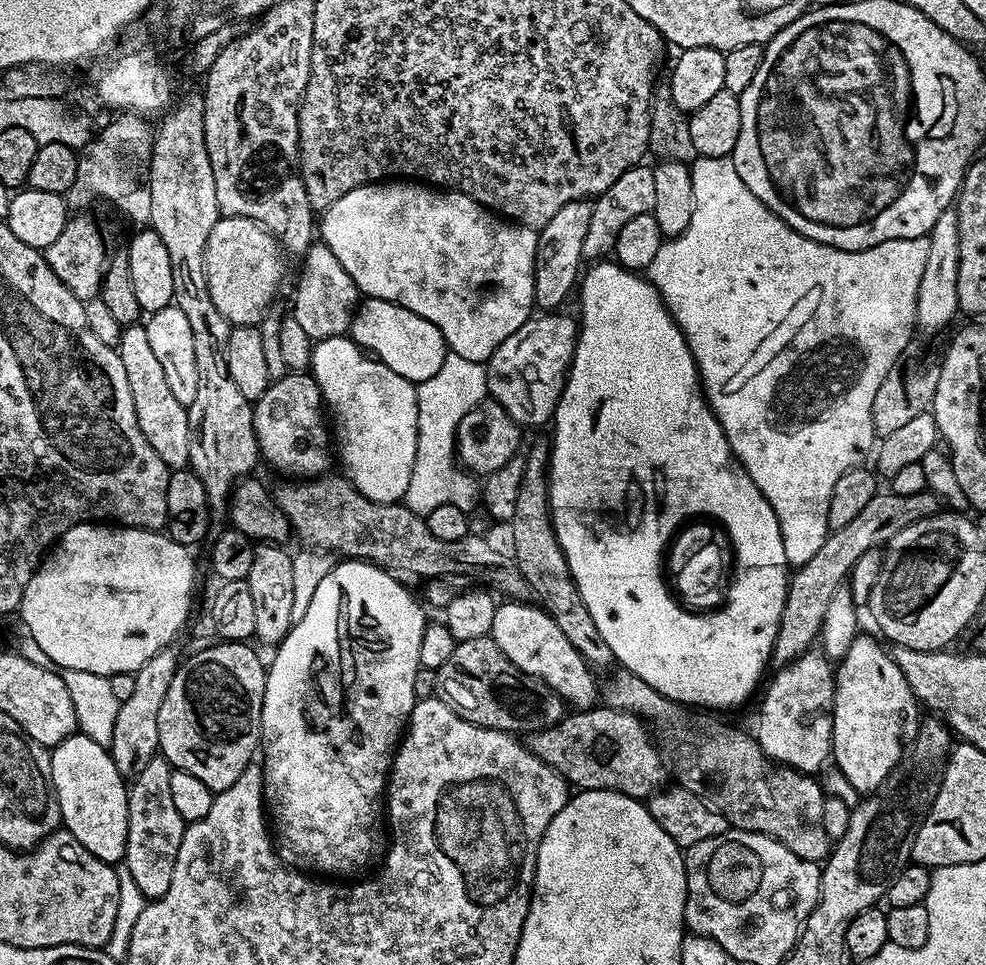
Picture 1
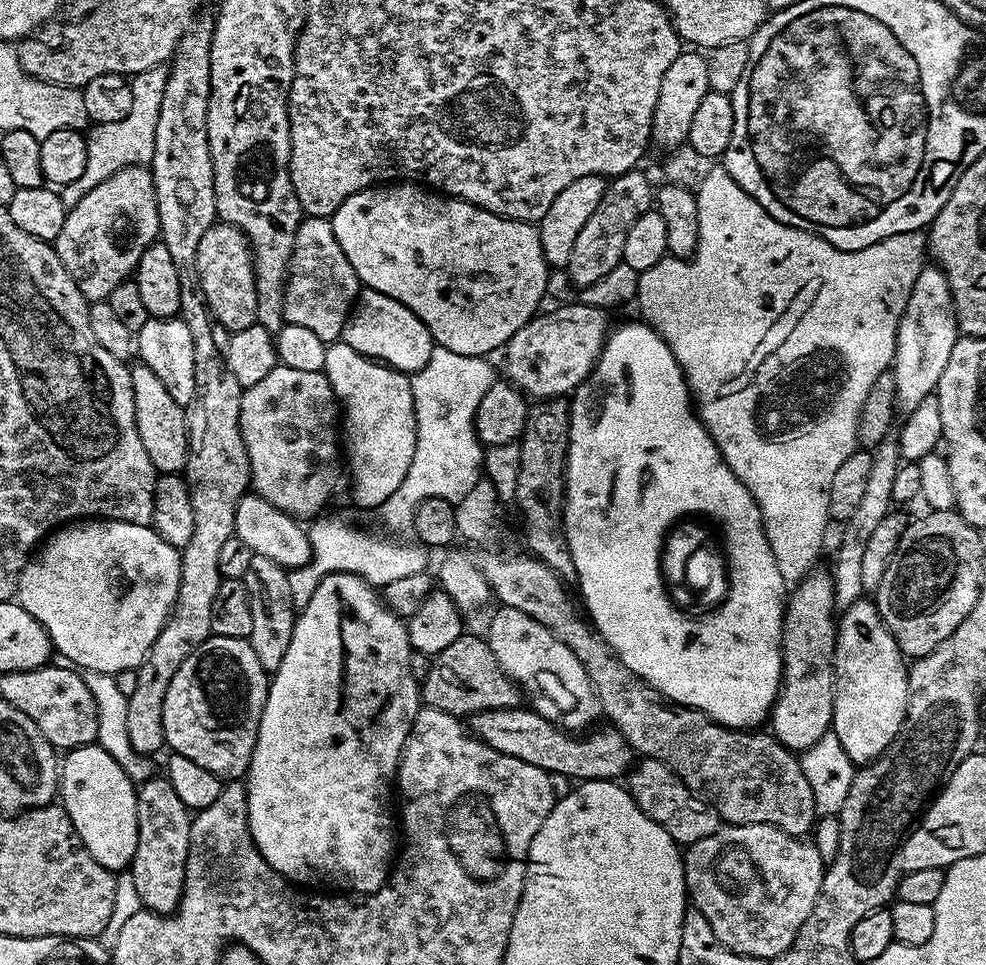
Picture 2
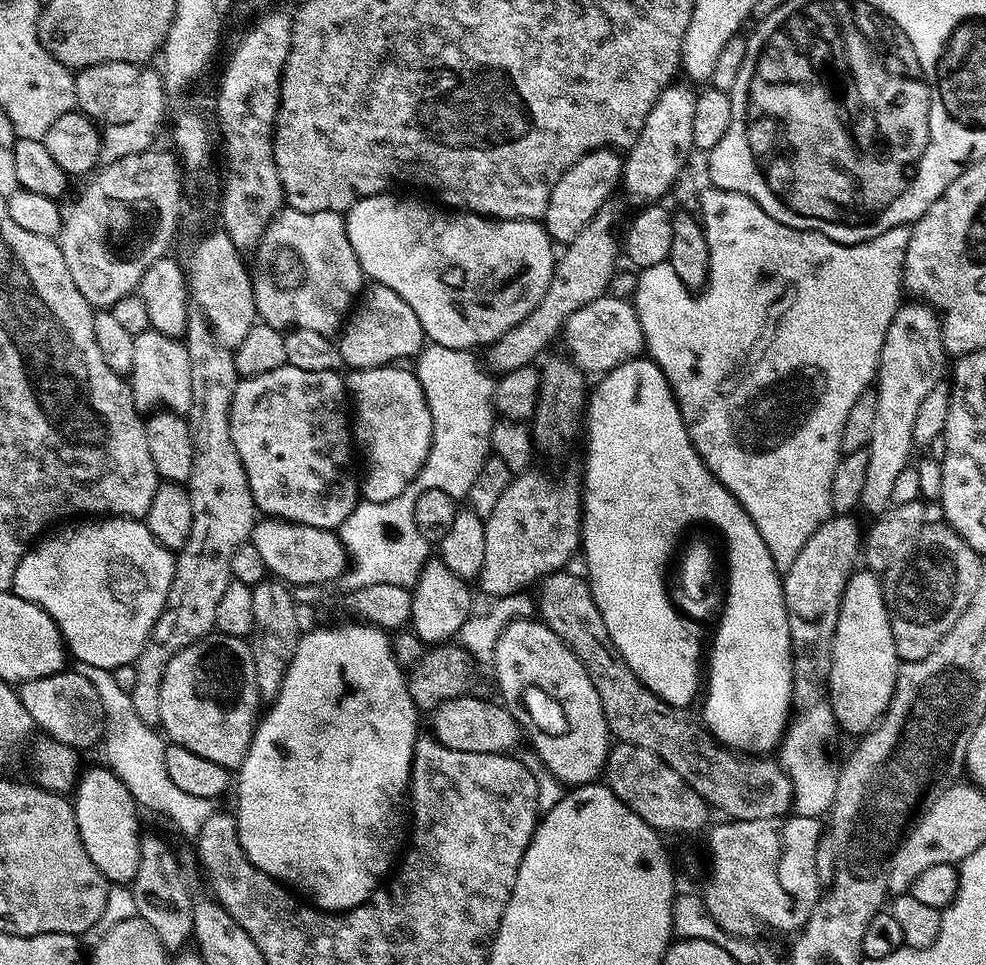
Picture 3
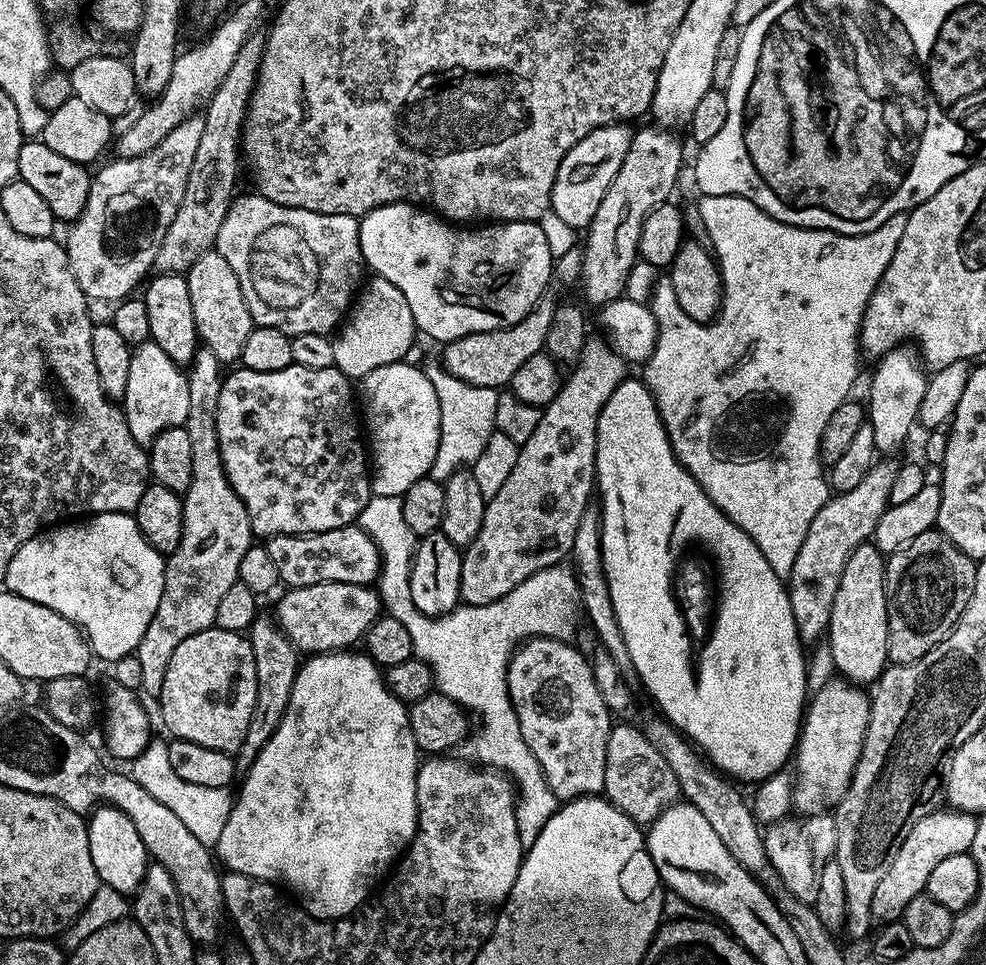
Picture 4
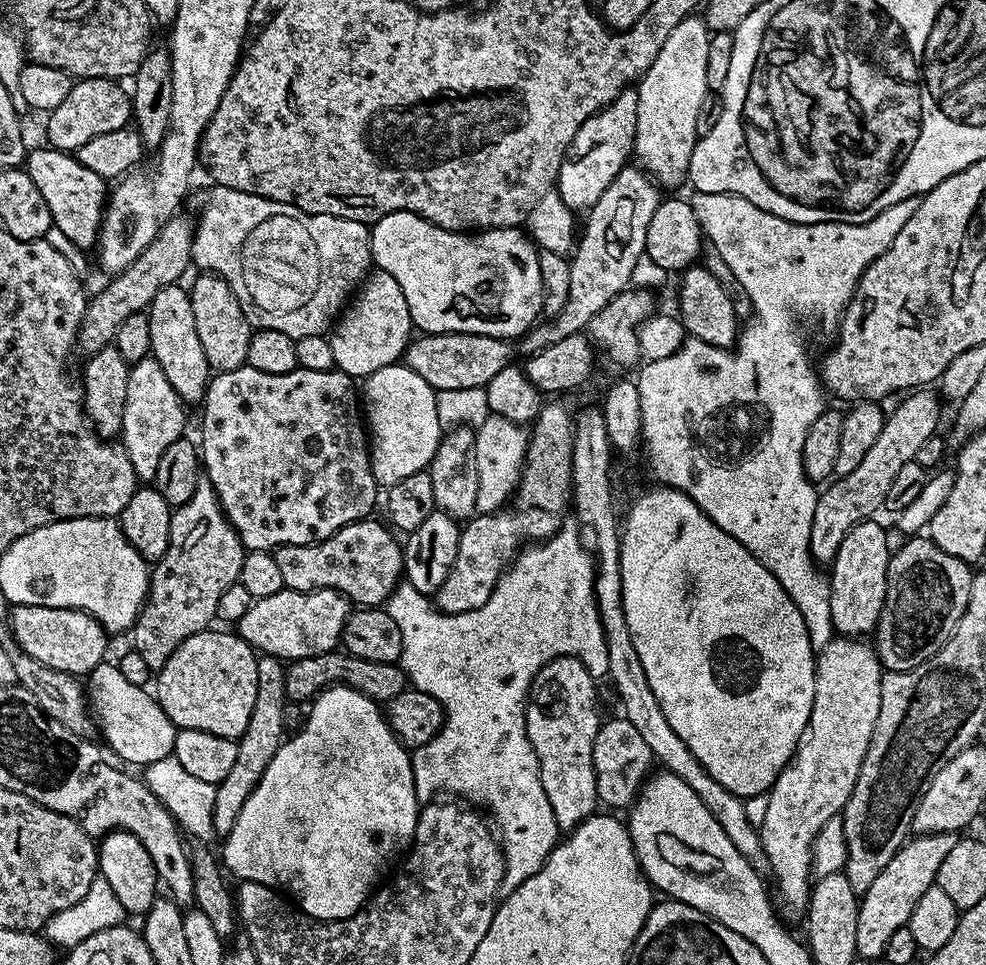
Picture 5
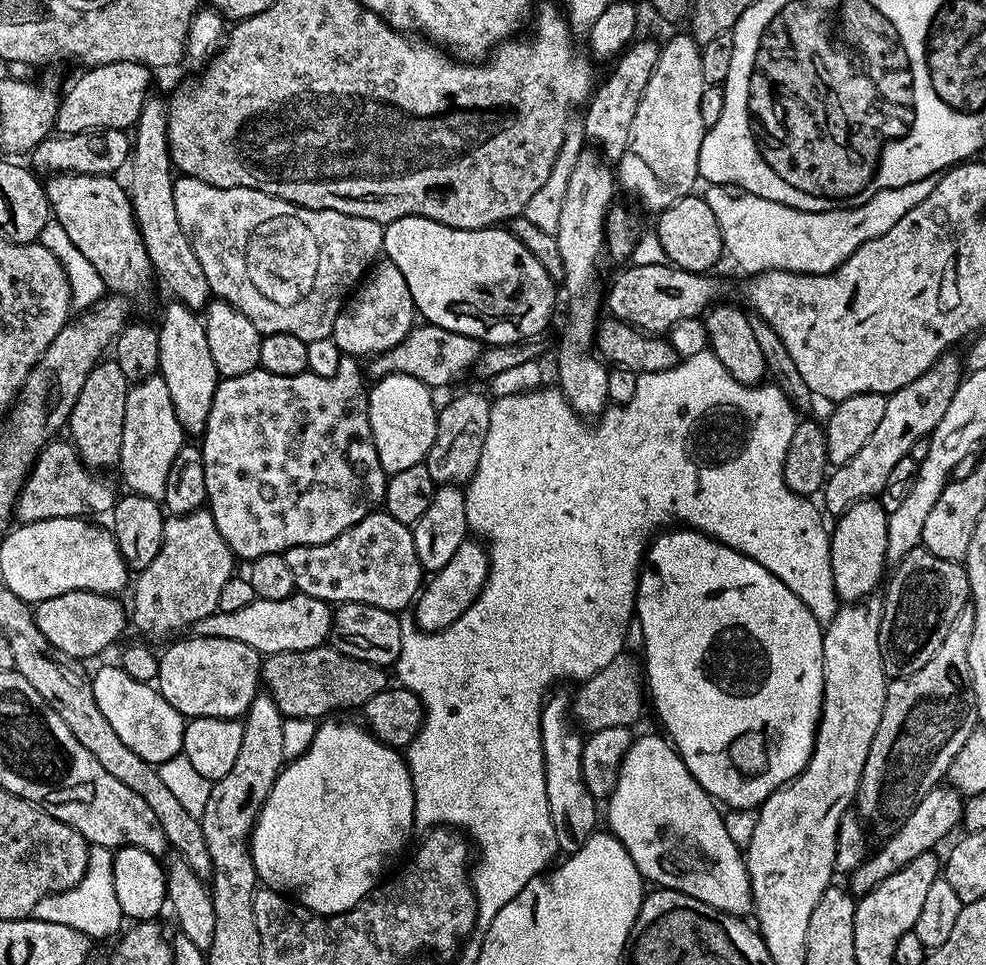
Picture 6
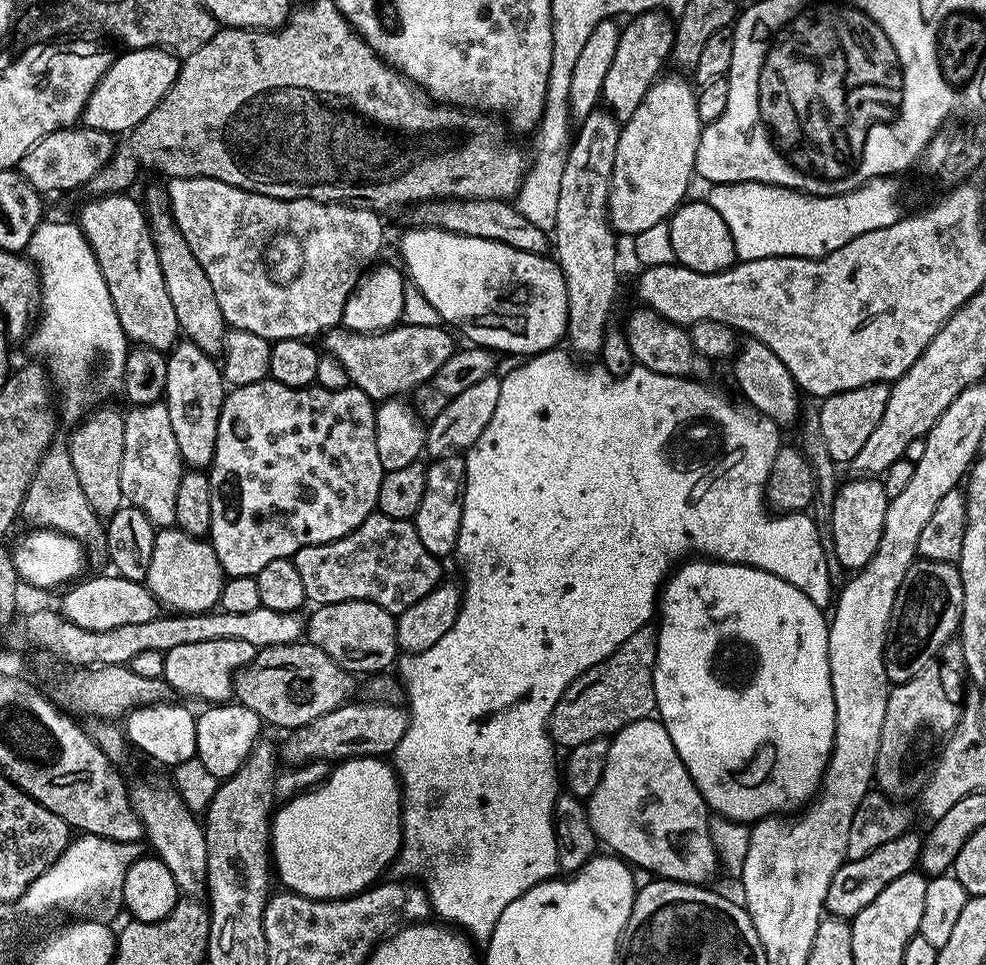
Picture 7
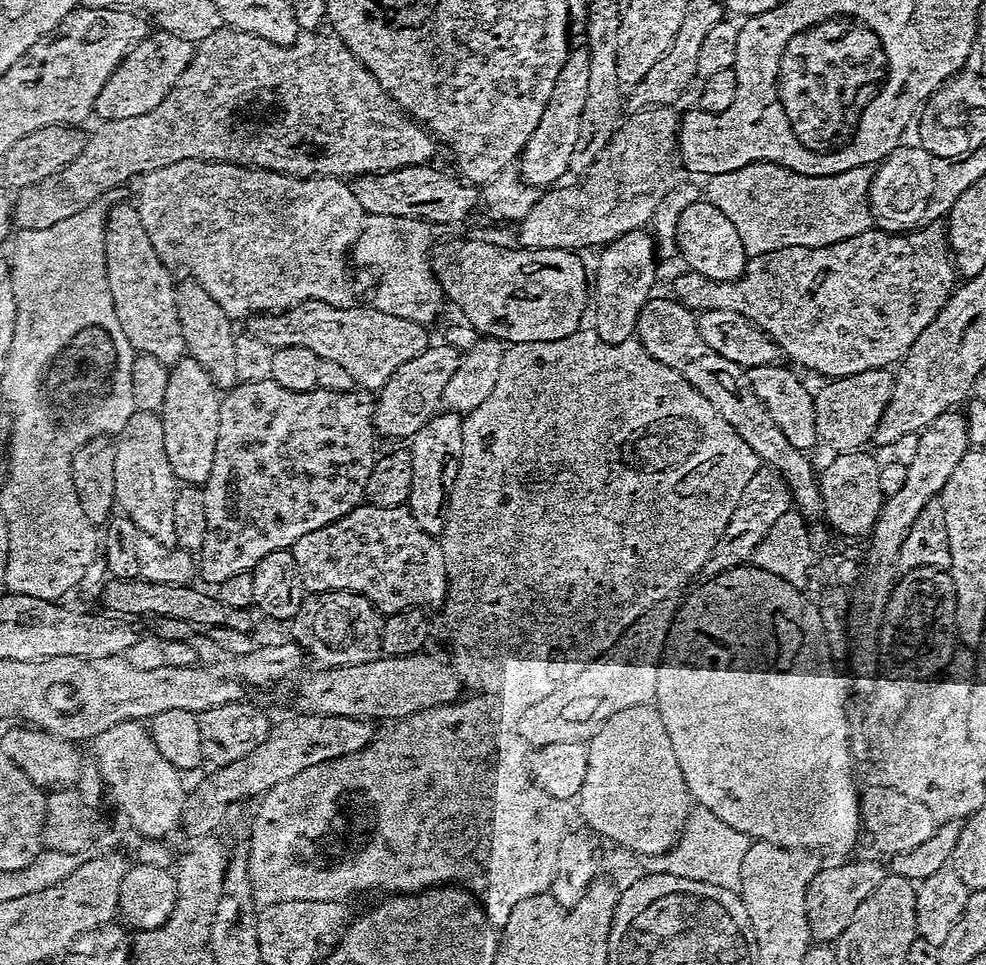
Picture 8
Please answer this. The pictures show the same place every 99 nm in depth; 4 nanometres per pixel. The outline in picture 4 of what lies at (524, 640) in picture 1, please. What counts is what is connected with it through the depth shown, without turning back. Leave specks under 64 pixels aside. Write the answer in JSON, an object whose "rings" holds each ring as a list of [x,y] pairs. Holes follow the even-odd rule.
{"rings":[[[533,638],[525,640],[512,654],[508,664],[508,693],[518,718],[520,736],[530,746],[542,774],[554,790],[557,801],[567,802],[580,796],[598,796],[606,782],[606,738],[614,723],[613,713],[608,711],[602,694],[594,682],[592,666],[587,655],[575,648],[575,643],[562,640]]]}

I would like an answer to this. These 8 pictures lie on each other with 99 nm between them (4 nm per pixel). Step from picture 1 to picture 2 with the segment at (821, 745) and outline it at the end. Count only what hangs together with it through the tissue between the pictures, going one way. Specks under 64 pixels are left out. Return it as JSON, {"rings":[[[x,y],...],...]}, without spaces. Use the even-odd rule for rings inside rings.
{"rings":[[[813,570],[791,589],[784,609],[784,674],[770,713],[771,735],[803,754],[832,727],[832,690],[836,686],[838,609],[827,571]]]}

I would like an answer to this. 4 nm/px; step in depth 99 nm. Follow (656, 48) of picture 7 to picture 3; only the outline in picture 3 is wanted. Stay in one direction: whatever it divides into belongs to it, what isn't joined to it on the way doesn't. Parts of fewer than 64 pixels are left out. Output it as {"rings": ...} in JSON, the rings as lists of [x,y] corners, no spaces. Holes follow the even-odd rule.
{"rings":[[[595,148],[588,152],[574,166],[570,166],[558,178],[554,190],[550,194],[550,202],[546,214],[542,217],[542,223],[548,229],[549,236],[553,241],[561,245],[569,244],[574,238],[578,238],[578,233],[582,231],[582,226],[598,214],[598,206],[602,202],[613,199],[615,190],[622,180],[622,156],[619,151],[611,148]]]}

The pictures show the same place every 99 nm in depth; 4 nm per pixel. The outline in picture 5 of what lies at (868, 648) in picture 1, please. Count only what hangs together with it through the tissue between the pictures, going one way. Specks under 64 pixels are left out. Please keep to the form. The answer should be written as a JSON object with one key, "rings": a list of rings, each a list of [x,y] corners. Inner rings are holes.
{"rings":[[[869,518],[855,524],[842,538],[838,554],[830,565],[830,618],[833,629],[844,638],[864,638],[875,633],[882,606],[886,602],[886,582],[890,567],[888,536],[879,519]]]}

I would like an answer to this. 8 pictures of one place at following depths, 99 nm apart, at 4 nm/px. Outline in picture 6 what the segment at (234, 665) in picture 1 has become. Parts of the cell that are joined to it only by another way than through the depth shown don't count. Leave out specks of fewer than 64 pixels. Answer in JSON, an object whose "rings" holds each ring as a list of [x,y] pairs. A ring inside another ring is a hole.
{"rings":[[[191,638],[184,640],[180,648],[184,651],[184,664],[177,668],[172,668],[176,656],[172,652],[159,653],[160,669],[156,675],[158,681],[158,691],[174,710],[178,710],[185,718],[226,718],[227,720],[240,720],[244,713],[248,711],[248,703],[258,694],[258,685],[262,680],[262,656],[255,652],[246,642],[234,642],[226,638]]]}

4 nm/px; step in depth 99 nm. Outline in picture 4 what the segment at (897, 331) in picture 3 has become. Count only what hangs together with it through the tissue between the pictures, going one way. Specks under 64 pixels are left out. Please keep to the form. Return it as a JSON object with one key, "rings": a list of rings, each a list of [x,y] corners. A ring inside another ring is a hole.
{"rings":[[[912,346],[892,348],[875,361],[876,369],[872,372],[872,385],[868,388],[868,400],[866,399],[866,420],[874,430],[874,442],[877,453],[896,454],[896,451],[904,444],[904,439],[912,432],[912,424],[917,423],[916,415],[918,406],[922,406],[922,394],[926,394],[928,376],[926,369],[918,355],[917,349]]]}

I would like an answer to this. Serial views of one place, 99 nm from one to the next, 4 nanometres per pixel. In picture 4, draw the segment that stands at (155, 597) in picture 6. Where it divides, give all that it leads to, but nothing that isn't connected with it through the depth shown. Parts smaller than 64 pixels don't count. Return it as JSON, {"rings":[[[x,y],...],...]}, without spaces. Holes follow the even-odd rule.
{"rings":[[[197,347],[186,375],[190,386],[190,414],[186,414],[183,427],[186,434],[190,434],[194,474],[187,492],[182,496],[182,542],[178,542],[178,550],[167,557],[158,610],[150,626],[146,626],[146,634],[142,634],[134,653],[142,666],[140,692],[152,698],[160,695],[166,666],[170,666],[174,650],[178,650],[186,638],[215,625],[219,602],[226,590],[238,582],[238,565],[254,542],[246,506],[242,498],[234,494],[234,486],[230,486],[226,478],[220,457],[218,394],[222,394],[225,377],[221,362],[208,348]]]}

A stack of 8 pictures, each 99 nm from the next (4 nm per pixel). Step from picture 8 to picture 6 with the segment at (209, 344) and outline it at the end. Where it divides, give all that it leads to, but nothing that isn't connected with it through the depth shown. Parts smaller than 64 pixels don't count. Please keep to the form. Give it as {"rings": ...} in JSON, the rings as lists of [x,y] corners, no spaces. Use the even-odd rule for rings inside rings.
{"rings":[[[149,98],[138,114],[131,137],[130,169],[132,181],[127,181],[128,197],[132,199],[132,213],[136,215],[136,225],[140,227],[142,242],[150,254],[153,273],[172,291],[173,301],[185,304],[193,310],[203,310],[213,299],[210,282],[202,271],[202,262],[190,246],[190,238],[178,222],[178,209],[174,206],[174,186],[176,176],[172,166],[172,155],[168,145],[168,106],[162,99]]]}

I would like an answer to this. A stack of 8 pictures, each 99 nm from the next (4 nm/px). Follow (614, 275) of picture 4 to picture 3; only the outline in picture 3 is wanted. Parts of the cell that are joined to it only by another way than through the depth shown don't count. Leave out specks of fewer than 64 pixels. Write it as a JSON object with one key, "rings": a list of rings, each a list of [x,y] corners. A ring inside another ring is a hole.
{"rings":[[[673,82],[668,87],[663,88],[660,97],[654,102],[650,114],[646,114],[646,126],[642,126],[642,134],[638,134],[638,142],[634,142],[632,147],[627,149],[622,160],[622,192],[628,195],[628,200],[635,206],[647,206],[663,201],[671,193],[675,180],[689,163],[688,155],[693,155],[692,135],[694,134],[694,102],[696,92],[688,89],[687,83],[679,84]]]}

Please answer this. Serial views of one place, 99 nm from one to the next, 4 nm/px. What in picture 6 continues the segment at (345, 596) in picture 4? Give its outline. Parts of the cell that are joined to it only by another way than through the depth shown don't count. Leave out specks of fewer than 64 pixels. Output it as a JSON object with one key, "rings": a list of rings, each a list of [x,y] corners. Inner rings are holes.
{"rings":[[[296,592],[277,600],[258,600],[250,602],[242,610],[233,612],[217,611],[202,618],[194,626],[197,637],[226,638],[234,642],[246,642],[255,652],[273,656],[279,652],[310,650],[321,647],[332,634],[333,605],[326,600]]]}

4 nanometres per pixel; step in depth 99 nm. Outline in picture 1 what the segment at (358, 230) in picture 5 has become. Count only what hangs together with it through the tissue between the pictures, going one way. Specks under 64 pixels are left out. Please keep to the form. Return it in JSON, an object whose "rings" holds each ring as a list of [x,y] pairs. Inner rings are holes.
{"rings":[[[313,242],[310,250],[304,253],[302,263],[304,269],[296,284],[296,305],[290,312],[291,319],[306,330],[313,342],[345,335],[351,329],[352,317],[358,307],[358,289],[354,278],[342,270],[342,262],[334,258],[334,250],[327,248],[323,242]]]}

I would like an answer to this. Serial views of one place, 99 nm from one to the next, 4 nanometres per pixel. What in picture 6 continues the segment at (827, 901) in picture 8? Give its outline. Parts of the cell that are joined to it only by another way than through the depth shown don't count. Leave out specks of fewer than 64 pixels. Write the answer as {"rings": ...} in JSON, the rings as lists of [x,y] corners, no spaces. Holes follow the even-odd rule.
{"rings":[[[951,786],[931,788],[926,794],[926,798],[922,798],[922,802],[918,802],[918,806],[914,806],[910,818],[906,818],[906,822],[901,828],[894,835],[887,837],[881,843],[884,845],[877,852],[875,849],[850,874],[850,880],[852,880],[850,891],[853,897],[865,896],[867,892],[874,890],[882,882],[886,882],[886,878],[890,878],[890,874],[898,874],[898,870],[902,870],[910,862],[914,862],[914,858],[918,858],[918,854],[926,854],[927,852],[939,849],[939,844],[956,827],[958,829],[961,827],[964,818],[964,804],[965,797],[961,796]]]}

